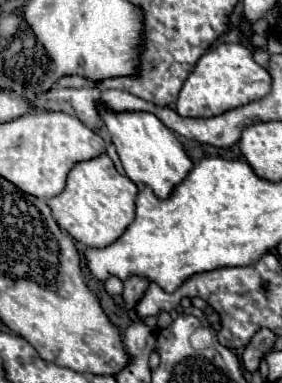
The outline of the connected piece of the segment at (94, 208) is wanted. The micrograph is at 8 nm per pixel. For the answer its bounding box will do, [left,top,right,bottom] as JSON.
[47,155,137,249]

